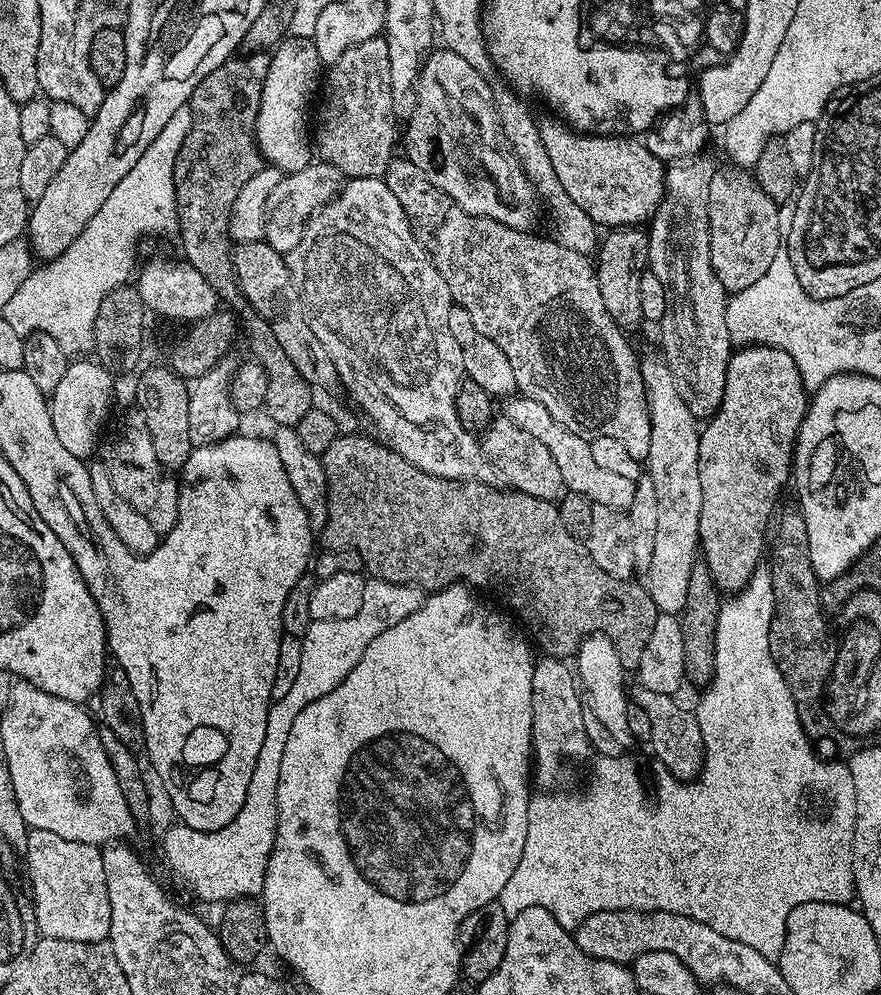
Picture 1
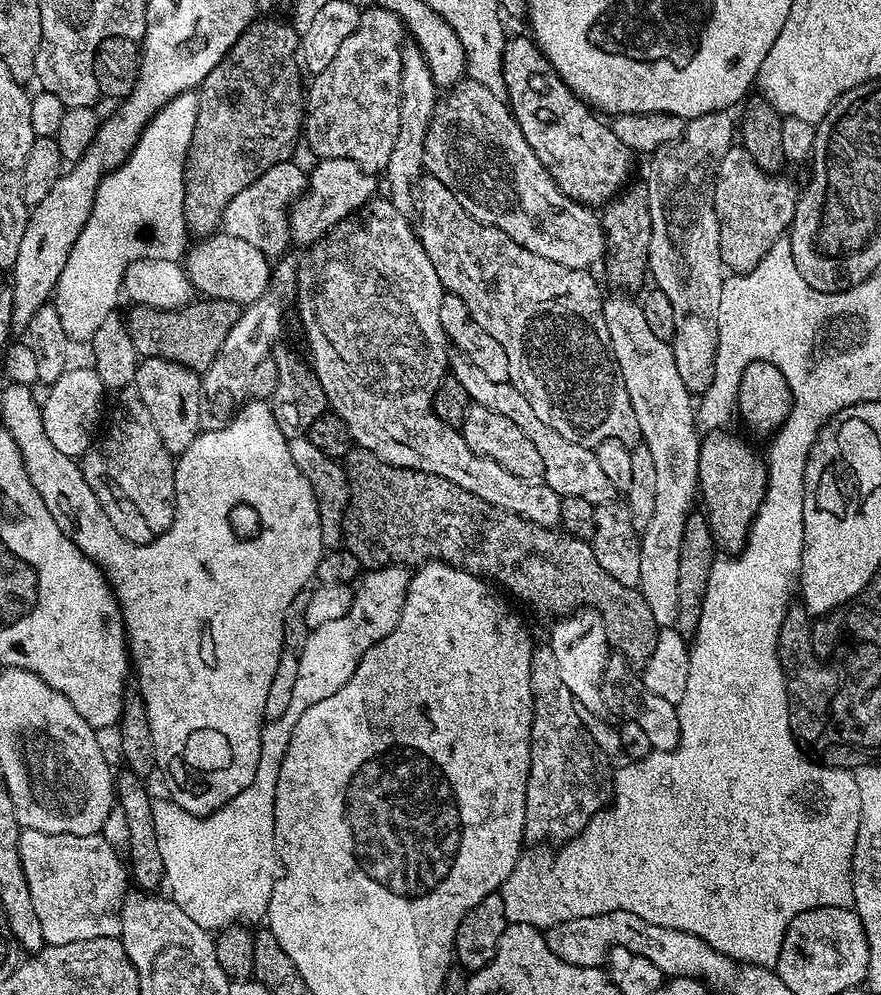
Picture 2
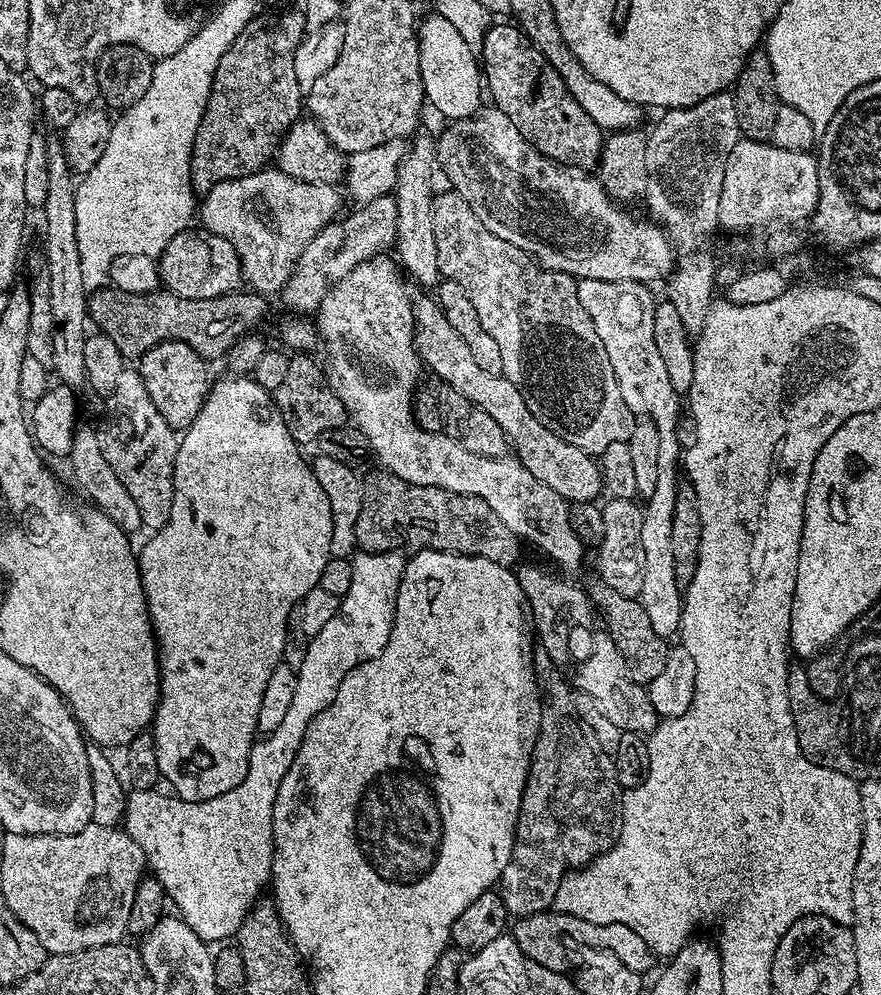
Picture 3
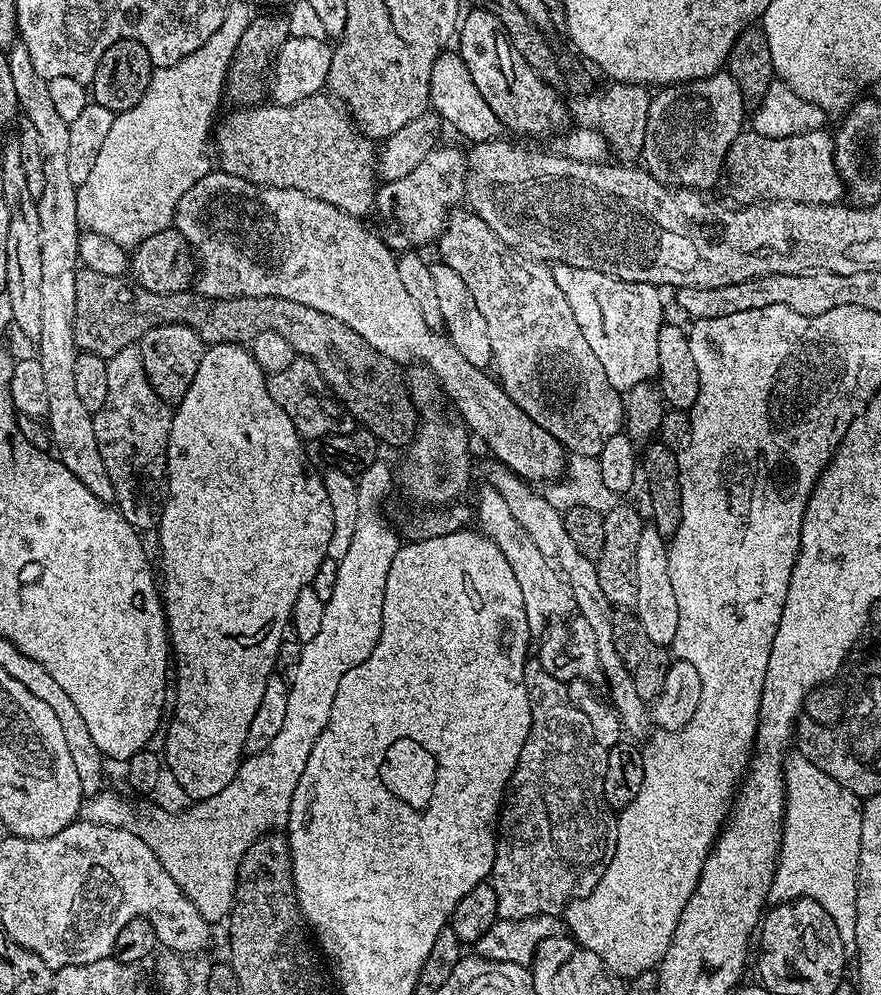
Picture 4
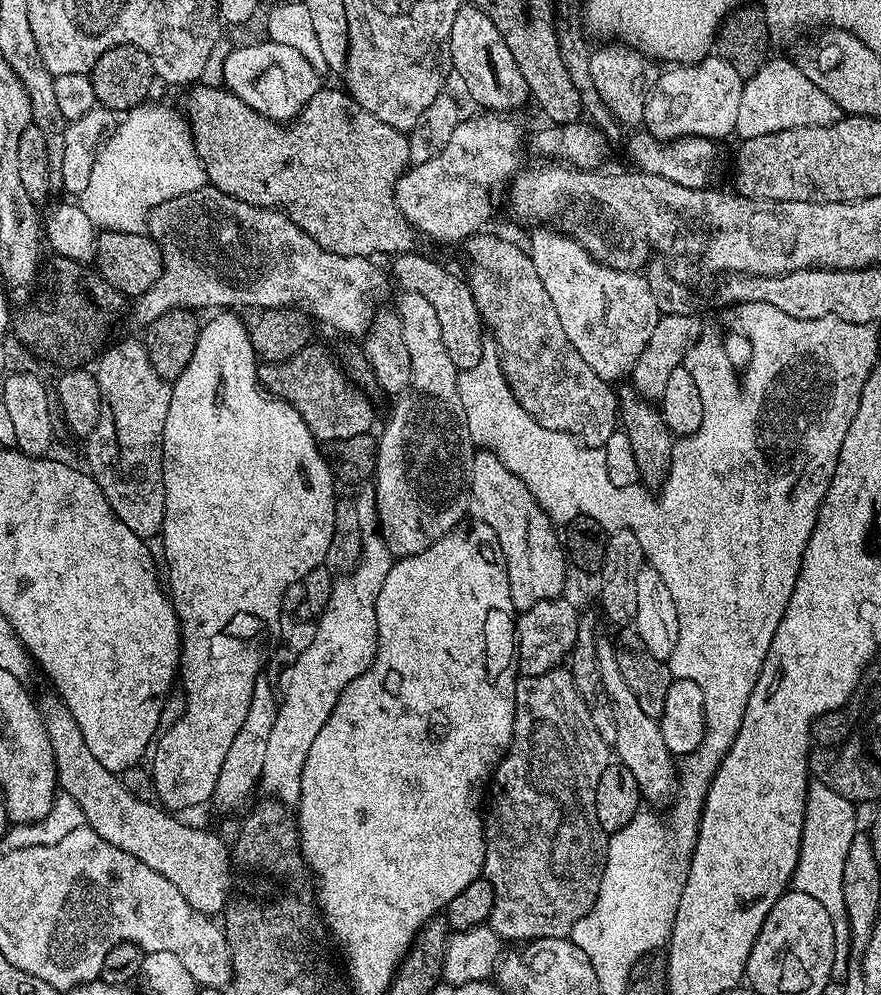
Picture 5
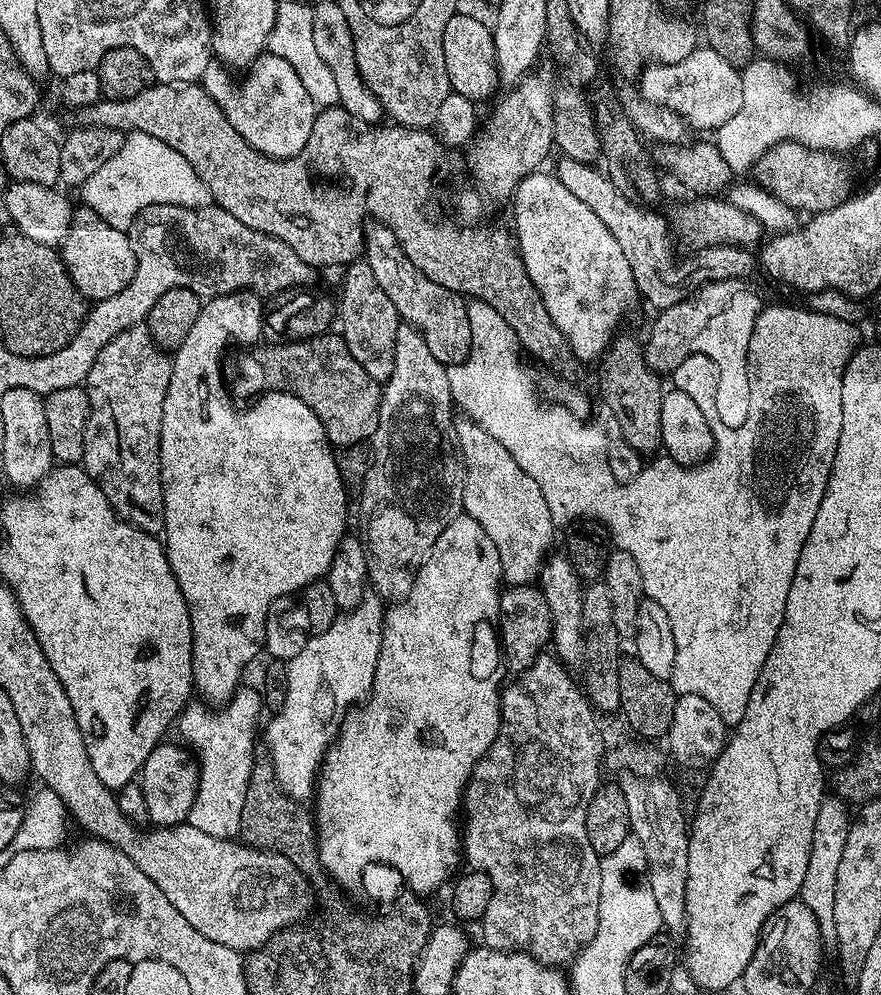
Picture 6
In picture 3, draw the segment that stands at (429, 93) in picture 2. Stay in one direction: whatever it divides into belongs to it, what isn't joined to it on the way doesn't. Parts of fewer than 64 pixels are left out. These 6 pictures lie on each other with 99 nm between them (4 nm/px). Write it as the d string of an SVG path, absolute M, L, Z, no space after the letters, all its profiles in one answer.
M423 130L417 131L411 137L402 162L398 166L394 189L398 210L395 255L398 257L399 265L409 277L412 275L422 287L432 289L435 289L442 279L438 270L438 246L434 243L432 171L435 173L437 168L436 136L433 133L423 132Z

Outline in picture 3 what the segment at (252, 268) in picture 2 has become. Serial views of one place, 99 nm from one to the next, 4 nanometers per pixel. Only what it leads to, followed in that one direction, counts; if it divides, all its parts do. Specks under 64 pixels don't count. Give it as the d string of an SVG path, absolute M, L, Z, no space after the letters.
M196 226L174 234L166 250L160 252L158 263L161 285L182 298L218 298L237 291L242 284L240 259L234 246L230 246L226 238L218 238L218 234L205 232Z

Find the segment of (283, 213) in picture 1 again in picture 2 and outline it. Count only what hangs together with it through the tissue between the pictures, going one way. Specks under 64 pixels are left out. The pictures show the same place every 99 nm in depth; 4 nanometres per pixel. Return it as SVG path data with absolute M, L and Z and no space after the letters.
M330 158L317 159L315 163L312 172L310 168L310 187L295 204L291 205L288 214L288 234L293 245L315 245L337 226L343 225L351 212L358 211L360 207L361 211L377 195L377 177L362 170L358 162L350 162L350 158Z

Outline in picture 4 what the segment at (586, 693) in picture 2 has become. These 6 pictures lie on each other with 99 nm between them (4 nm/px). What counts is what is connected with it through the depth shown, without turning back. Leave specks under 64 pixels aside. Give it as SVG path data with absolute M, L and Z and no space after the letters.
M484 486L476 504L474 503L474 516L478 521L479 531L489 536L498 546L498 550L502 550L502 554L506 554L506 562L510 562L510 570L514 570L514 578L522 590L522 602L526 606L526 622L529 633L543 633L553 618L563 617L560 615L567 608L568 610L575 609L570 587L566 586L561 578L558 578L558 574L553 573L550 562L546 562L546 558L542 558L542 554L538 550L538 542L534 542L534 538L530 538L530 534L526 534L526 530L522 530L522 526L518 526L518 518L514 518L514 514L510 514L510 506L506 506L506 502L498 494L498 490L494 490L491 486Z

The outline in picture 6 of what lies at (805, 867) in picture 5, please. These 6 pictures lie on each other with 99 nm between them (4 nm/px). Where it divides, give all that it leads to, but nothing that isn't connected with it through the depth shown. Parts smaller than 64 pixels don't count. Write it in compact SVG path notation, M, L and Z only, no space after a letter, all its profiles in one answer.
M825 798L818 810L818 822L814 822L814 842L810 850L810 862L806 878L802 878L799 899L804 901L820 923L820 934L825 949L835 954L838 950L838 930L834 926L834 886L838 883L838 865L842 858L842 849L846 847L846 834L850 823L849 805L840 798Z

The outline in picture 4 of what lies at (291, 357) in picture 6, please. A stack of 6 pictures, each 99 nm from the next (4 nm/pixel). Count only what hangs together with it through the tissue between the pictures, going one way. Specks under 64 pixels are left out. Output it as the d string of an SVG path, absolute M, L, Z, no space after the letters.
M298 358L286 366L286 370L278 370L278 374L267 377L268 393L278 406L294 422L296 432L305 441L311 440L323 441L330 436L338 434L350 434L354 430L354 421L345 409L344 405L336 399L328 383L322 378L318 366L314 362Z

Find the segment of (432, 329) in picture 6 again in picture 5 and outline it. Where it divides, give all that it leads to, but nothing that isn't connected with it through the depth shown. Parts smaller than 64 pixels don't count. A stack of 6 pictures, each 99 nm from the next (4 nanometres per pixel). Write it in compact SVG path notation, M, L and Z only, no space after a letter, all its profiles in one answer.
M400 254L393 259L396 261L392 264L392 272L401 284L399 287L406 292L421 292L426 302L434 306L434 314L438 314L438 326L442 326L442 342L446 346L446 354L450 354L450 362L454 362L456 369L465 372L470 370L470 366L478 366L486 332L467 279L460 277L459 280L450 269L443 268L438 261L416 255Z

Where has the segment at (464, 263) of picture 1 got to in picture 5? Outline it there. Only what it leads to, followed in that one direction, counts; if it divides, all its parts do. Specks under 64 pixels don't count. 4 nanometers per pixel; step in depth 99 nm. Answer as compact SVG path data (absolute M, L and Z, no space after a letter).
M488 234L469 236L467 240L463 241L462 249L464 248L464 256L468 259L466 279L474 294L474 302L480 311L483 327L490 333L491 339L495 340L496 347L500 350L500 365L514 398L518 398L522 410L526 410L526 414L533 416L543 428L570 434L588 448L603 448L604 443L610 438L610 434L618 431L618 396L613 385L609 381L598 378L598 374L594 374L594 370L590 370L589 364L582 359L582 354L578 354L578 350L574 350L574 346L570 346L570 338L566 338L566 334L562 330L562 322L558 322L558 310L554 310L554 302L550 302L550 294L546 294L546 286L542 286L542 278L538 278L538 270L534 270L531 255L525 249L523 252L518 245L511 244L510 241L503 240L500 236L484 235Z

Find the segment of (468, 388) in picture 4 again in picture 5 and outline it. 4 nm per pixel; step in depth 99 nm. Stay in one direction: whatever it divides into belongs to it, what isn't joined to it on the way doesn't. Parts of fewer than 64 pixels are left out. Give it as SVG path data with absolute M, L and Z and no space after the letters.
M211 186L195 188L181 196L163 200L148 215L147 235L160 248L164 273L148 292L135 297L132 320L143 330L154 318L172 308L212 308L211 310L241 310L240 308L286 308L299 306L309 316L345 332L348 336L363 337L372 324L378 308L376 291L384 284L384 276L367 256L339 256L328 252L312 236L308 236L283 211L258 208L226 195Z

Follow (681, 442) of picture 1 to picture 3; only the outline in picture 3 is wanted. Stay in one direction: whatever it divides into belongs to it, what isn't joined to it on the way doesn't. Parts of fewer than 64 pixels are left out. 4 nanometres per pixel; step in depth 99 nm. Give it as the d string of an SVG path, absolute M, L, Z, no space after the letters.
M581 280L577 283L578 298L590 314L594 322L594 330L598 330L598 338L602 338L602 346L606 346L606 358L610 358L610 366L614 366L614 378L618 378L618 386L622 390L622 398L626 398L626 406L630 406L633 414L643 414L658 426L658 482L654 482L654 494L646 497L642 518L642 590L638 597L642 610L650 617L650 627L654 634L672 638L680 631L682 606L684 598L681 585L676 583L674 574L674 550L670 543L670 526L674 524L674 502L676 489L682 483L682 444L676 437L676 427L680 424L680 408L682 412L682 396L670 386L670 377L666 374L666 365L658 354L658 345L654 343L654 310L657 301L648 293L648 284L640 284L637 280Z

